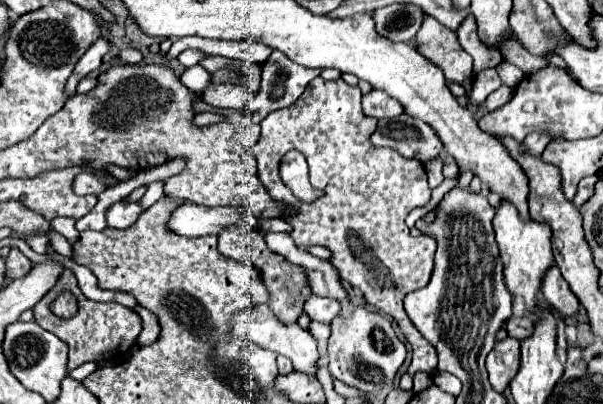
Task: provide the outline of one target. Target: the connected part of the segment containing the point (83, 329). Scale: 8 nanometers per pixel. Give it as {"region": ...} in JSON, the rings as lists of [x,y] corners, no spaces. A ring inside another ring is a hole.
{"region":[[[63,270],[59,274],[59,280],[55,282],[55,288],[47,296],[43,296],[37,302],[37,306],[33,306],[31,310],[33,310],[35,322],[41,328],[53,332],[57,338],[61,338],[69,346],[69,358],[67,358],[69,370],[73,370],[85,362],[103,362],[103,360],[111,360],[115,356],[121,356],[133,348],[133,344],[137,342],[137,336],[141,334],[141,318],[137,312],[133,312],[131,308],[125,308],[121,304],[115,304],[115,302],[103,304],[103,302],[93,302],[93,300],[85,298],[85,294],[79,290],[77,278],[73,276],[71,270]],[[61,288],[67,288],[69,292],[73,292],[79,302],[79,312],[67,320],[61,320],[49,312],[49,302],[55,298],[55,294]]]}

